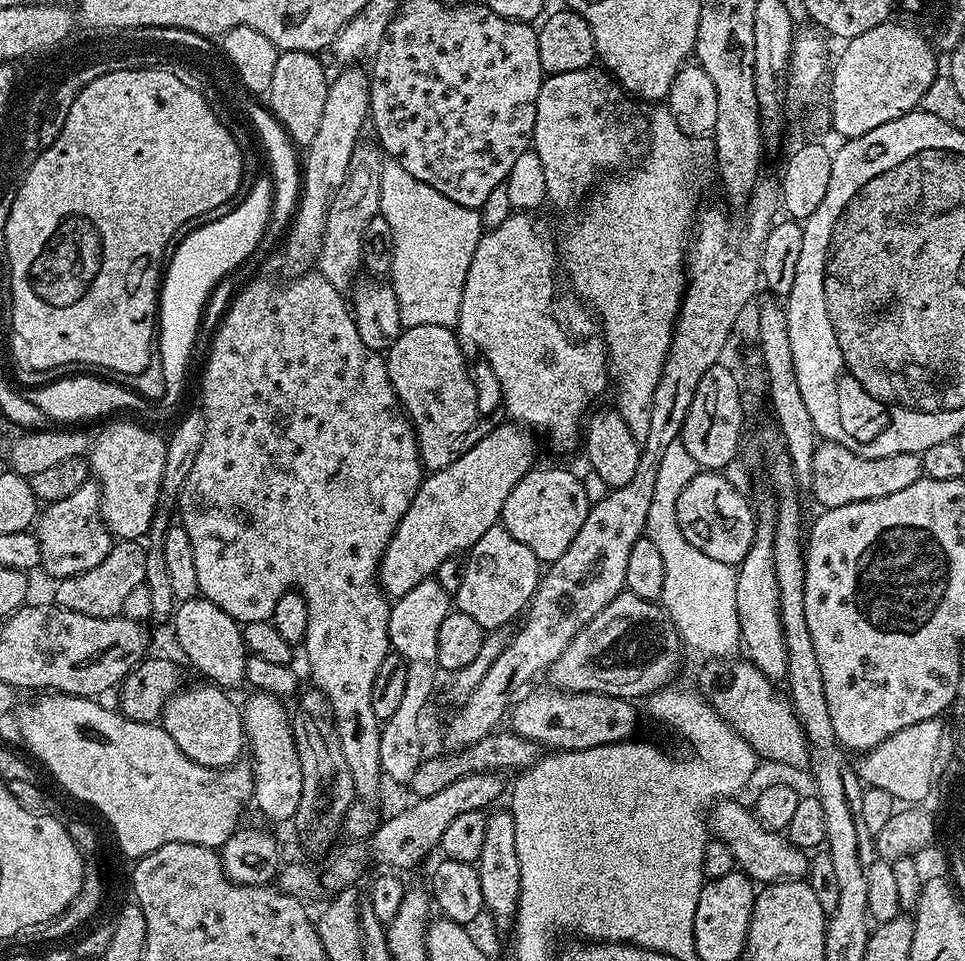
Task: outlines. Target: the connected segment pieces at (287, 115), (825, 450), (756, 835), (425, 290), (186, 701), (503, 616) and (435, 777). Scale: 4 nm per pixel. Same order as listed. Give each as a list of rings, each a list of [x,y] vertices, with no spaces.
[[[281,52],[274,66],[270,90],[266,94],[271,115],[279,120],[280,127],[288,133],[289,140],[296,146],[312,144],[314,134],[318,134],[318,126],[321,125],[330,76],[324,73],[324,64],[320,59],[319,55],[310,52]]]
[[[821,439],[814,450],[814,462],[810,465],[810,495],[820,503],[821,509],[850,506],[850,502],[886,498],[886,494],[906,490],[906,486],[914,486],[914,482],[923,476],[924,467],[915,452],[894,454],[890,458],[862,458],[838,442]]]
[[[736,798],[718,800],[706,816],[711,835],[728,845],[730,854],[734,854],[736,859],[737,869],[760,886],[785,880],[804,880],[808,875],[809,853],[791,844],[787,835],[761,824],[753,809],[748,806],[743,808],[740,802]]]
[[[385,159],[382,166],[380,215],[386,218],[386,222],[390,222],[390,230],[394,230],[394,262],[390,283],[398,298],[401,325],[404,328],[413,328],[423,324],[459,321],[466,274],[470,270],[474,250],[482,235],[481,213],[475,208],[458,206],[458,202],[450,202],[446,194],[438,194],[434,186],[426,186],[426,182],[418,182],[414,174],[402,170],[402,166],[398,166],[396,160]]]
[[[211,682],[199,683],[169,698],[162,713],[162,727],[178,742],[178,750],[182,750],[186,758],[207,768],[228,768],[241,759],[240,751],[246,748],[241,709],[225,689]]]
[[[504,527],[491,528],[486,530],[486,534],[482,534],[482,538],[478,538],[478,542],[474,542],[474,546],[466,553],[462,586],[458,586],[454,593],[455,607],[462,614],[470,614],[470,618],[474,618],[474,622],[478,622],[478,626],[485,630],[511,625],[511,620],[527,609],[532,595],[536,593],[536,587],[540,585],[541,575],[542,561],[534,554],[534,550],[522,546],[522,542],[518,542],[518,538],[514,538],[514,534],[510,534]]]
[[[497,730],[491,732],[488,736],[484,736],[478,742],[474,742],[468,748],[462,748],[458,752],[448,752],[443,755],[429,755],[420,761],[420,765],[416,767],[412,777],[406,781],[407,787],[412,787],[413,797],[419,798],[430,794],[438,794],[438,790],[446,790],[446,786],[450,786],[450,782],[458,782],[458,778],[462,778],[466,774],[474,774],[475,772],[505,772],[512,774],[517,770],[527,770],[540,761],[542,748],[541,745],[535,744],[533,740],[522,738],[517,732]]]

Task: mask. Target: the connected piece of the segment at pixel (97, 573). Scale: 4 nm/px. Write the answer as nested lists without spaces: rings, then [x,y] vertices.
[[[120,540],[113,543],[110,554],[98,562],[98,566],[90,566],[82,574],[63,577],[56,588],[55,603],[59,607],[86,614],[90,618],[110,618],[122,613],[122,605],[126,597],[146,578],[146,548],[139,540]]]

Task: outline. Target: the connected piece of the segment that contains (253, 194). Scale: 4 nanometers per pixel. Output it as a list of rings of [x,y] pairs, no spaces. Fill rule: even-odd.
[[[271,175],[258,177],[256,185],[249,190],[248,197],[237,208],[231,208],[220,214],[225,216],[217,215],[212,218],[217,220],[209,219],[204,222],[209,224],[201,223],[196,226],[201,228],[193,227],[193,232],[175,245],[176,253],[174,248],[167,261],[160,290],[160,297],[164,299],[163,337],[160,340],[163,345],[164,366],[190,366],[193,363],[192,347],[200,332],[200,311],[203,310],[208,295],[217,290],[220,272],[228,272],[228,268],[232,268],[232,264],[236,264],[236,260],[240,260],[244,252],[252,252],[252,244],[256,244],[260,228],[268,228],[268,220],[272,217]]]

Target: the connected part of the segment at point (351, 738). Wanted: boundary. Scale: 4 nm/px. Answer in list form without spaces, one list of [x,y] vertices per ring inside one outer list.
[[[308,271],[312,272],[290,281],[289,284],[275,284],[272,280],[258,280],[259,278],[248,280],[235,293],[237,296],[233,298],[228,313],[221,318],[220,325],[212,336],[212,345],[208,348],[204,381],[200,384],[200,396],[204,399],[202,415],[206,421],[204,437],[194,458],[194,466],[190,466],[190,474],[180,487],[178,522],[184,527],[186,534],[190,534],[190,542],[194,546],[199,595],[214,602],[214,606],[226,610],[226,614],[230,614],[230,618],[234,618],[241,625],[249,624],[251,620],[271,620],[274,606],[278,606],[278,598],[282,598],[282,594],[293,590],[302,594],[308,615],[306,638],[302,645],[304,656],[308,659],[308,672],[316,683],[313,684],[315,691],[321,692],[328,702],[330,719],[336,725],[338,742],[342,746],[342,758],[346,758],[346,766],[354,778],[356,795],[361,801],[372,802],[380,792],[380,780],[382,781],[382,722],[374,714],[372,695],[374,678],[378,678],[378,666],[382,666],[382,662],[390,655],[388,623],[392,613],[389,597],[381,588],[378,579],[380,559],[384,556],[394,530],[398,530],[398,522],[402,522],[402,514],[410,510],[410,502],[414,502],[414,494],[418,494],[426,469],[420,463],[420,448],[416,444],[416,431],[412,428],[412,421],[408,419],[390,382],[387,359],[366,346],[366,342],[362,342],[356,317],[352,315],[351,307],[347,303],[344,305],[345,293],[330,286],[330,282],[326,282],[326,278],[322,278],[319,271]]]

